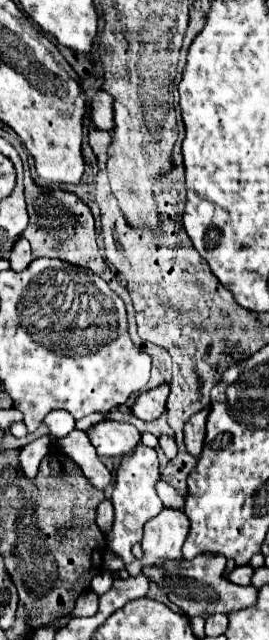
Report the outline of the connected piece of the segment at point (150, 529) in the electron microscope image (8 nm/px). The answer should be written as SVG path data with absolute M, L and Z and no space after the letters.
M163 507L149 523L145 523L143 533L143 557L129 563L127 571L139 575L145 565L163 563L167 559L181 559L181 547L189 533L189 519L181 509Z

